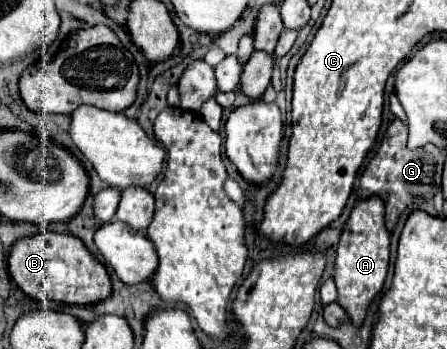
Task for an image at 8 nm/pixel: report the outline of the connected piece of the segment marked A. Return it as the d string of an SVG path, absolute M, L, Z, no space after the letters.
M379 196L363 198L355 204L337 246L335 256L335 284L339 290L337 302L347 310L355 326L365 318L365 310L371 300L381 292L389 270L389 232L383 222L385 204Z

